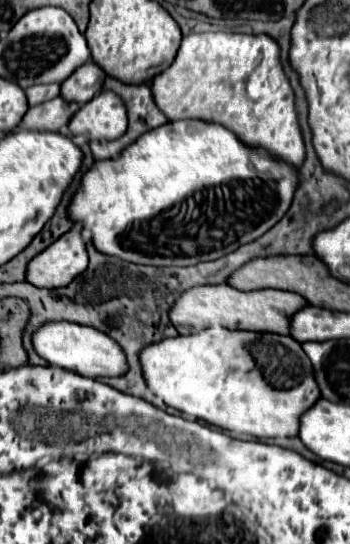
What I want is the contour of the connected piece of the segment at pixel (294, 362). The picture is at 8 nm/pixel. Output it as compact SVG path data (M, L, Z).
M223 327L203 329L193 335L179 335L157 345L147 345L141 351L141 365L147 385L165 405L183 411L195 419L203 419L219 429L253 435L259 439L297 437L299 419L311 405L321 399L313 367L301 343L289 335L229 331Z

